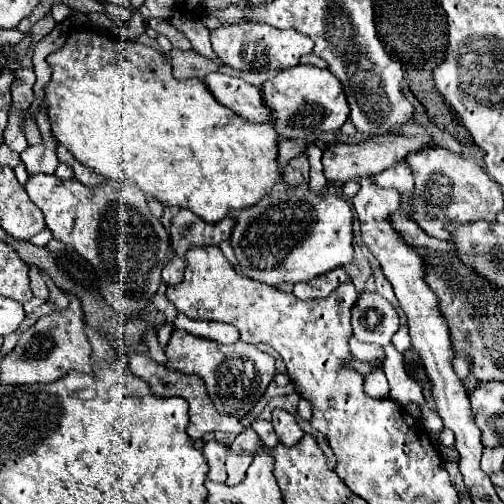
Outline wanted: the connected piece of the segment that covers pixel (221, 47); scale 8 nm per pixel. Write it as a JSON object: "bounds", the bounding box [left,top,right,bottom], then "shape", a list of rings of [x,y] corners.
{"bounds":[210,21,312,71],"shape":[[[240,21],[236,25],[220,25],[210,29],[210,41],[216,55],[230,67],[240,71],[250,69],[288,69],[296,67],[298,59],[306,53],[312,53],[312,39],[294,29],[276,29],[266,23],[250,23]]]}

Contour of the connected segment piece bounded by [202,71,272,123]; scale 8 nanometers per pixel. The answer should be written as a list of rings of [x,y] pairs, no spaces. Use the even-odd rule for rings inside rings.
[[[220,71],[208,73],[208,77],[204,77],[202,81],[214,95],[214,99],[224,107],[232,109],[236,115],[258,123],[272,121],[270,109],[264,105],[258,87]]]

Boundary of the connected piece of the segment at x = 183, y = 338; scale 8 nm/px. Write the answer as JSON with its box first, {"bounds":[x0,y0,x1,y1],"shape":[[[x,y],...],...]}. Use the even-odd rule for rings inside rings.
{"bounds":[164,329,276,419],"shape":[[[174,329],[164,353],[168,357],[168,369],[198,375],[206,383],[208,397],[212,399],[216,411],[220,415],[230,415],[236,419],[244,419],[252,411],[252,407],[258,403],[258,399],[264,395],[266,387],[276,375],[274,357],[258,351],[254,345],[248,345],[244,341],[234,345],[234,355],[226,355],[220,343]]]}

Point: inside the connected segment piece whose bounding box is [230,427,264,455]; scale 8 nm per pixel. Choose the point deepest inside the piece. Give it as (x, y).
(250, 442)

